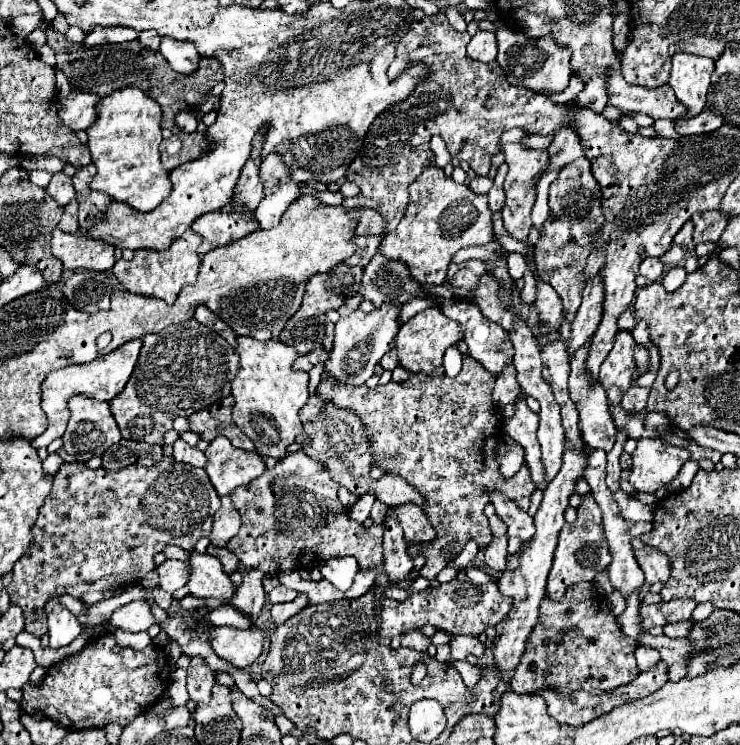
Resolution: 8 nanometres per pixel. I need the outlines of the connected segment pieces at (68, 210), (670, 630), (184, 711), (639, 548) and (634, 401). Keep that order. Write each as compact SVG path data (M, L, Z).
M72 200L69 204L64 206L64 216L58 224L64 232L80 232L80 226L78 224L78 202L77 200Z
M688 620L688 622L674 622L674 624L666 624L666 626L664 626L664 634L666 634L668 638L686 638L686 636L690 634L692 626L694 626L694 622L692 622L692 620Z
M178 706L176 710L170 712L166 718L166 728L176 728L176 726L186 726L190 722L190 710L186 706Z
M640 538L632 540L632 550L634 550L638 566L646 574L646 582L648 584L666 582L668 580L668 576L670 576L670 562L668 562L668 558L662 552L658 552L656 548L646 546Z
M632 384L632 388L628 388L628 392L622 398L622 406L626 412L640 412L646 408L646 400L650 396L650 388L642 388L638 384Z

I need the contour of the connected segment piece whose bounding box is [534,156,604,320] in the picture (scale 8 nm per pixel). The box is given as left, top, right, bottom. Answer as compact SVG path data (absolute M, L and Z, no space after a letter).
M582 156L572 164L566 164L560 170L560 178L550 184L550 218L544 224L542 238L534 246L538 272L560 296L564 310L568 312L568 320L574 320L574 312L582 302L582 288L586 286L586 278L582 278L582 274L590 254L590 240L602 224L602 190L592 176L590 160Z

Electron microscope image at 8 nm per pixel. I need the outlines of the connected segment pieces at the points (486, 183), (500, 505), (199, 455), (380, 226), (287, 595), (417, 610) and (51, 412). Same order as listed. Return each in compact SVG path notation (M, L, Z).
M476 176L476 178L468 184L468 188L470 188L472 192L476 192L476 194L488 194L490 188L492 188L492 184L494 184L492 178L488 178L488 176Z
M490 490L490 504L494 506L496 514L508 528L508 536L518 536L520 540L530 540L534 536L534 522L528 512L522 512L508 496Z
M176 440L174 442L174 460L178 462L184 462L184 464L190 464L194 468L204 468L206 466L206 456L204 452L200 452L196 446L188 446L184 440Z
M362 208L362 214L360 214L360 220L358 220L358 228L356 228L356 234L360 236L384 236L386 234L386 222L382 220L380 212L372 210L372 208Z
M278 586L278 588L274 588L274 590L268 594L268 600L270 600L270 602L290 602L290 600L296 598L296 594L298 594L298 592L294 592L294 590L288 590L288 588L284 588L284 586Z
M462 568L456 578L446 584L438 584L436 588L426 588L420 592L412 592L404 602L396 602L390 598L380 600L380 636L398 636L410 630L422 628L424 624L434 626L436 630L444 630L452 636L480 636L490 626L498 626L506 620L512 600L502 596L496 580L490 578L488 572L480 568Z
M132 340L132 342L126 342L120 348L112 350L106 356L98 356L92 362L76 364L76 366L66 366L66 368L60 368L60 370L52 370L46 376L46 380L42 382L42 408L44 408L50 424L48 424L46 432L42 436L34 438L30 444L38 450L38 448L46 448L56 438L62 438L62 434L66 432L68 418L70 418L68 400L72 396L84 392L84 396L90 396L90 398L102 400L102 402L110 402L114 396L118 396L122 392L122 388L126 386L132 370L134 370L134 364L138 360L140 348L142 348L142 340Z

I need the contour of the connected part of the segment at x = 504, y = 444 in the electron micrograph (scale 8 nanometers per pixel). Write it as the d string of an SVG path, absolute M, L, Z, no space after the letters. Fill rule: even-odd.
M504 436L498 444L498 466L502 478L512 478L524 464L526 464L526 454L522 452L520 444L514 444L510 436Z

